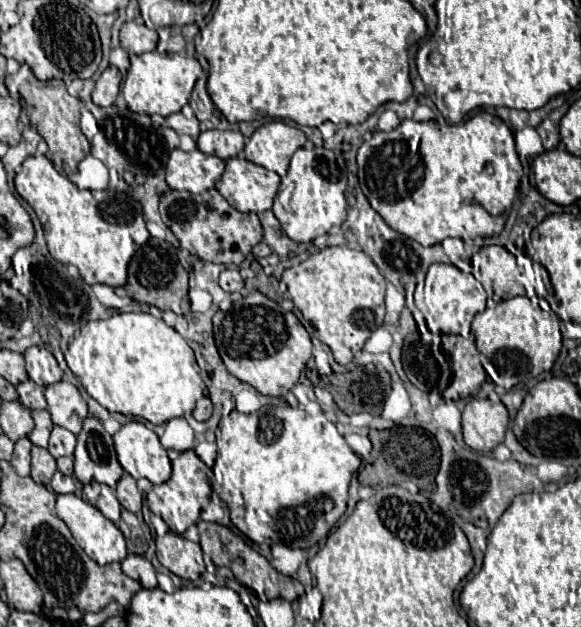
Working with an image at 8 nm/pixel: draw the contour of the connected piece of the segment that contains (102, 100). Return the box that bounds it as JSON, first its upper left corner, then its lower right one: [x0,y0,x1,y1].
[93,66,121,106]

